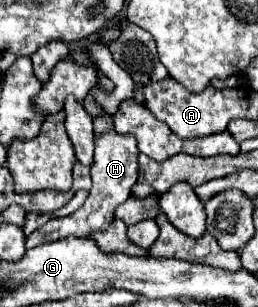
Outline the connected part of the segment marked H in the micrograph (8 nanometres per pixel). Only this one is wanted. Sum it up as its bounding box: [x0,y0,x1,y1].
[26,130,138,246]

